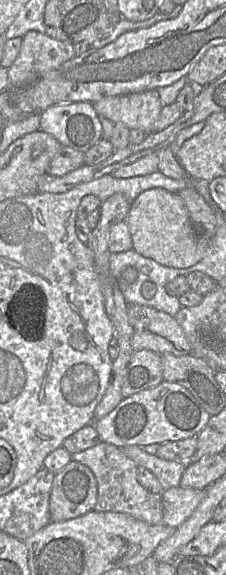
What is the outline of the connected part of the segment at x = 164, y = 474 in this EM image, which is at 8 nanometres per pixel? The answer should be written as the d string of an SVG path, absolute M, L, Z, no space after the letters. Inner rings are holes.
M131 445L122 448L123 453L133 460L138 467L151 471L158 479L163 490L180 485L186 468L184 463L169 461L145 452L140 446Z

